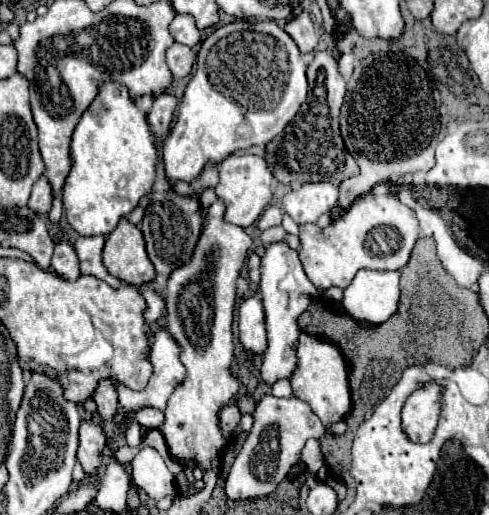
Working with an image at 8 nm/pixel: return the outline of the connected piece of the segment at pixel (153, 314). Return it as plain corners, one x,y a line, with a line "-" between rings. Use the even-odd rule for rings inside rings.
149,284
141,286
141,288
139,288
139,292
143,294
143,298
145,298
145,302
147,302
145,320
147,320
149,324
153,324
153,322
157,322
159,318
163,318
163,316
165,316
165,302
161,300
161,296
159,296
159,294
155,294
155,292
151,290
151,286
149,286

